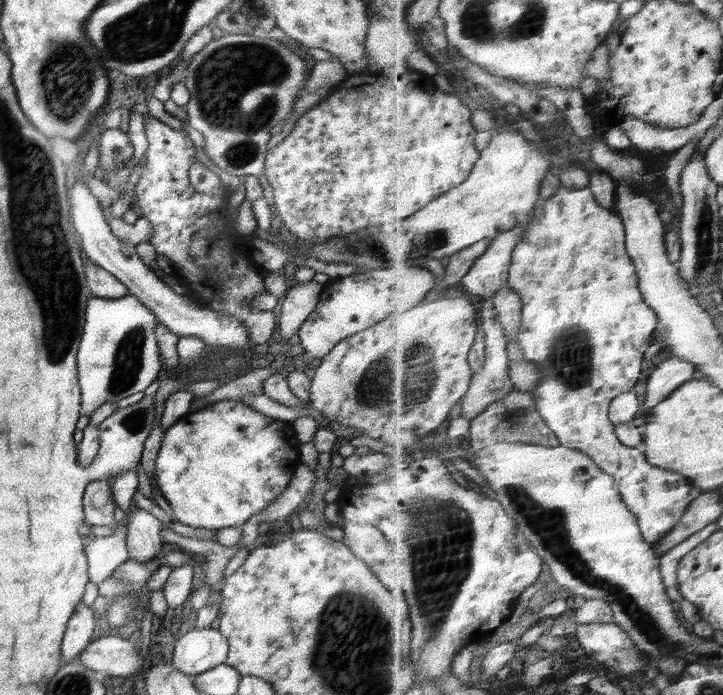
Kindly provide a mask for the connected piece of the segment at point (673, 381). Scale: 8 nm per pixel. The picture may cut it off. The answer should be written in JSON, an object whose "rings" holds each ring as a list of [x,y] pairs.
{"rings":[[[672,356],[652,369],[648,376],[648,388],[645,402],[646,412],[644,417],[650,418],[650,412],[661,402],[664,402],[672,392],[676,392],[680,386],[686,384],[688,380],[694,378],[698,370],[698,364],[684,360],[682,357]]]}

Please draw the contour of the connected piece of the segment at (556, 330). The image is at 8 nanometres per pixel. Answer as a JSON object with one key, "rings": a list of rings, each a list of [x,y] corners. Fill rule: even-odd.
{"rings":[[[564,186],[559,191],[559,194],[556,194],[556,196],[548,200],[542,201],[537,206],[532,222],[527,226],[526,233],[524,233],[522,243],[518,244],[518,246],[516,246],[516,251],[514,251],[509,286],[512,287],[522,298],[522,301],[524,301],[522,332],[520,332],[520,336],[518,336],[518,343],[520,343],[520,347],[524,350],[524,358],[528,361],[534,361],[540,365],[540,369],[544,371],[544,380],[542,380],[540,385],[532,392],[534,397],[536,397],[536,401],[538,401],[538,411],[542,412],[544,419],[546,419],[546,423],[557,433],[562,445],[589,454],[596,460],[596,464],[598,464],[604,472],[608,472],[608,474],[612,474],[612,476],[616,478],[618,490],[620,490],[620,494],[622,494],[622,500],[624,500],[626,504],[629,504],[634,514],[637,514],[645,539],[655,546],[660,546],[660,542],[664,540],[664,536],[668,536],[668,534],[680,524],[680,520],[682,520],[686,512],[689,511],[690,505],[702,495],[703,490],[698,487],[698,485],[694,485],[694,481],[692,481],[690,477],[686,477],[686,475],[680,472],[650,463],[646,453],[642,453],[636,446],[628,446],[620,441],[617,436],[617,425],[614,424],[614,421],[610,418],[611,406],[614,399],[618,398],[621,394],[632,391],[632,388],[640,382],[640,377],[643,377],[642,362],[644,362],[646,350],[650,348],[650,342],[652,342],[658,328],[661,326],[658,312],[646,302],[644,294],[642,293],[640,284],[641,278],[638,274],[638,270],[636,270],[637,264],[634,264],[633,257],[628,254],[629,248],[626,248],[627,227],[624,226],[622,220],[620,215],[616,216],[614,211],[610,214],[610,210],[598,202],[592,188],[568,189]]]}

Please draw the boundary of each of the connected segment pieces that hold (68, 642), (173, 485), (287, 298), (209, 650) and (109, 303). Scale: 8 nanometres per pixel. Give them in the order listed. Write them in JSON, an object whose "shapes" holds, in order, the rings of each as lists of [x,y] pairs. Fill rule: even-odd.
{"shapes":[[[[78,602],[67,622],[61,645],[63,663],[76,661],[80,654],[92,643],[94,628],[99,622],[94,619],[94,612],[89,605]]],[[[242,400],[214,401],[204,408],[186,413],[164,432],[156,455],[156,480],[164,500],[170,504],[175,522],[217,532],[224,527],[242,530],[242,525],[250,516],[282,494],[296,467],[302,464],[299,449],[300,443],[290,425],[256,412]]],[[[310,280],[308,282],[294,282],[287,294],[280,301],[277,308],[278,323],[276,331],[289,340],[293,334],[298,332],[300,325],[306,317],[312,313],[314,307],[320,301],[320,294],[325,284]]],[[[195,628],[182,637],[176,637],[171,666],[194,676],[225,663],[228,650],[228,640],[218,629]]],[[[127,295],[118,299],[102,299],[90,296],[84,313],[84,328],[77,352],[77,376],[81,390],[81,409],[79,414],[92,416],[92,413],[106,402],[118,400],[135,392],[143,392],[162,368],[155,330],[158,318],[136,297]]]]}

